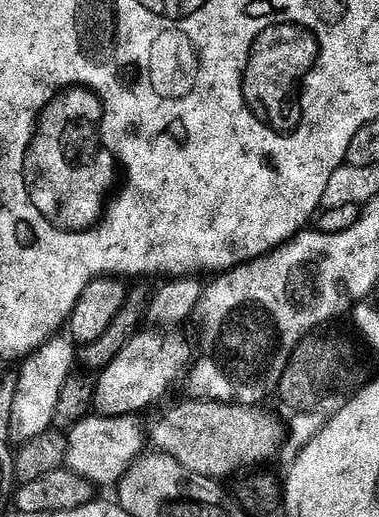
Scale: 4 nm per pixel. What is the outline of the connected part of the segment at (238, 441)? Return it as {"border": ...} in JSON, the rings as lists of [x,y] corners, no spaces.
{"border":[[[188,398],[173,404],[150,428],[147,436],[156,451],[175,458],[187,470],[212,480],[234,477],[237,468],[252,469],[264,460],[273,460],[281,450],[286,429],[280,428],[265,412],[253,408],[240,408],[237,402],[221,404],[219,401]]]}

